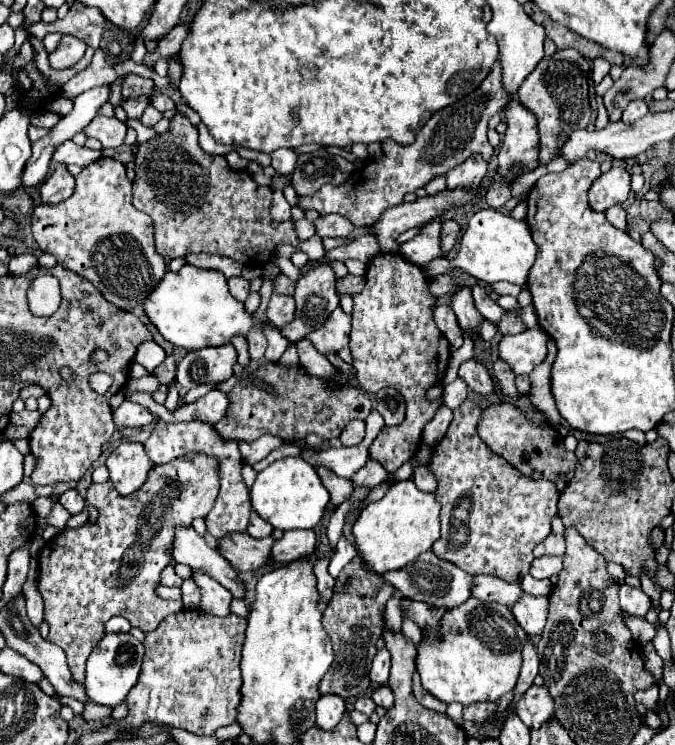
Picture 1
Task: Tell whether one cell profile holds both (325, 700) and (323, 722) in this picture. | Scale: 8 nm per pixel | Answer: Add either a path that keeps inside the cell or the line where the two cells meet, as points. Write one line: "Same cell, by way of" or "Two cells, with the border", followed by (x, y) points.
Same cell, by way of (324, 711)

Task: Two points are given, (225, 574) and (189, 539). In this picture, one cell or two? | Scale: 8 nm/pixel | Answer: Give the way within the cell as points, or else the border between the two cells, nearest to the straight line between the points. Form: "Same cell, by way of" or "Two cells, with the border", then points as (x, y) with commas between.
Same cell, by way of (205, 554)

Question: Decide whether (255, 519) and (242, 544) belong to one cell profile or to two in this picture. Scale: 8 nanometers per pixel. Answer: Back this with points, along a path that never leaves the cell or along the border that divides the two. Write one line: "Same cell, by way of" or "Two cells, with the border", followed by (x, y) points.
Two cells, with the border (246, 532), (250, 537), (253, 537), (254, 539), (263, 539), (264, 537), (271, 537)

